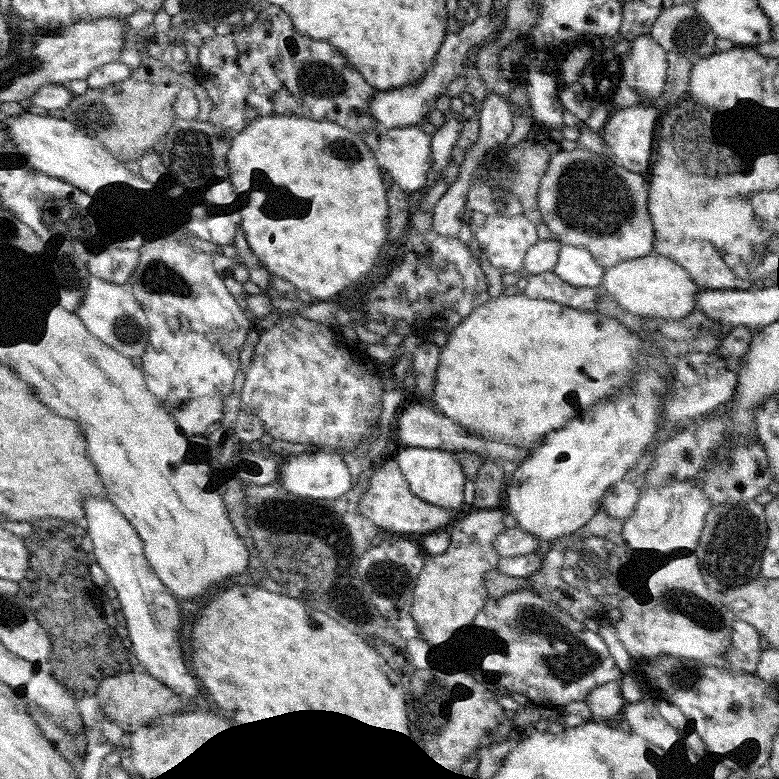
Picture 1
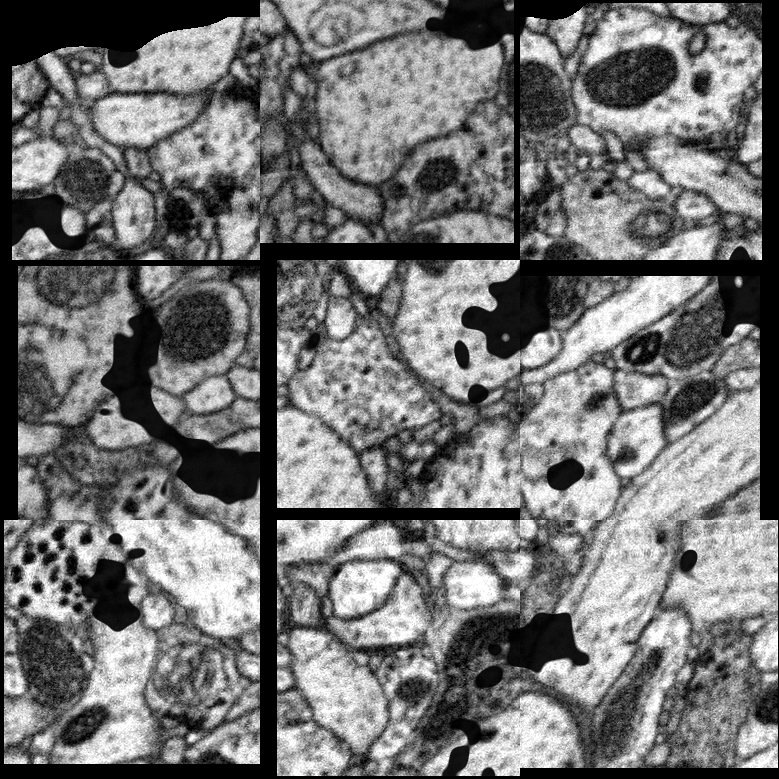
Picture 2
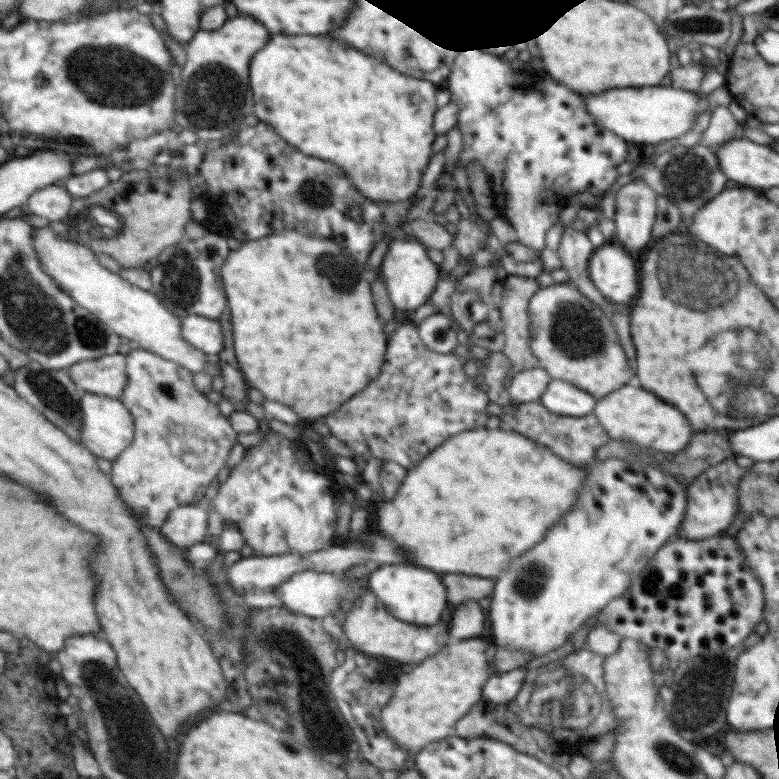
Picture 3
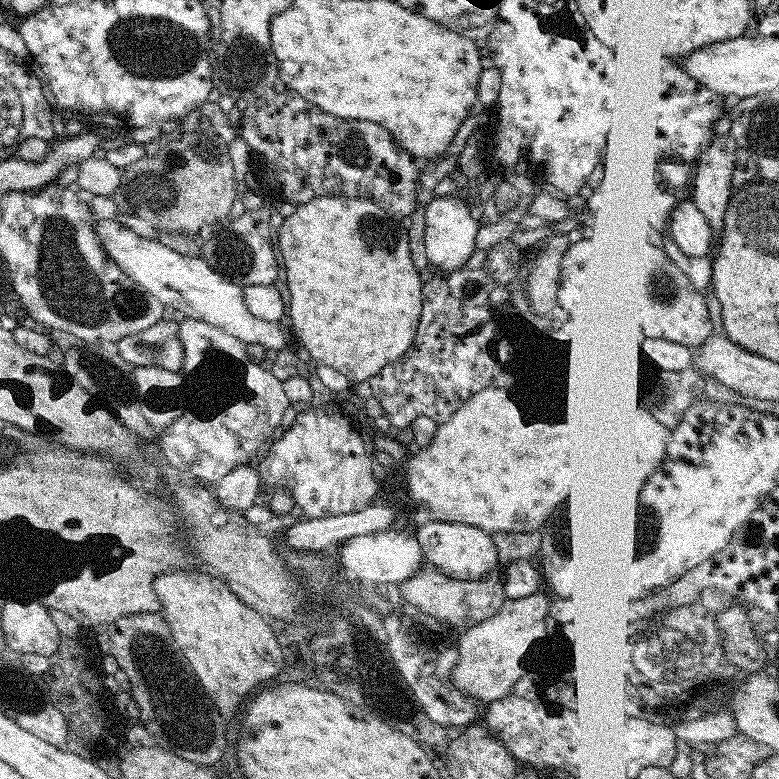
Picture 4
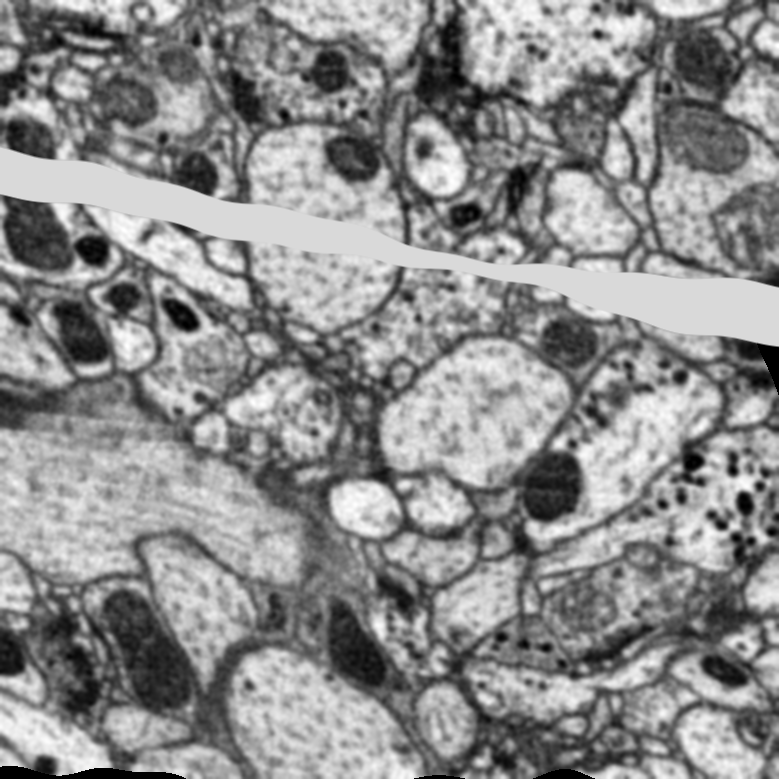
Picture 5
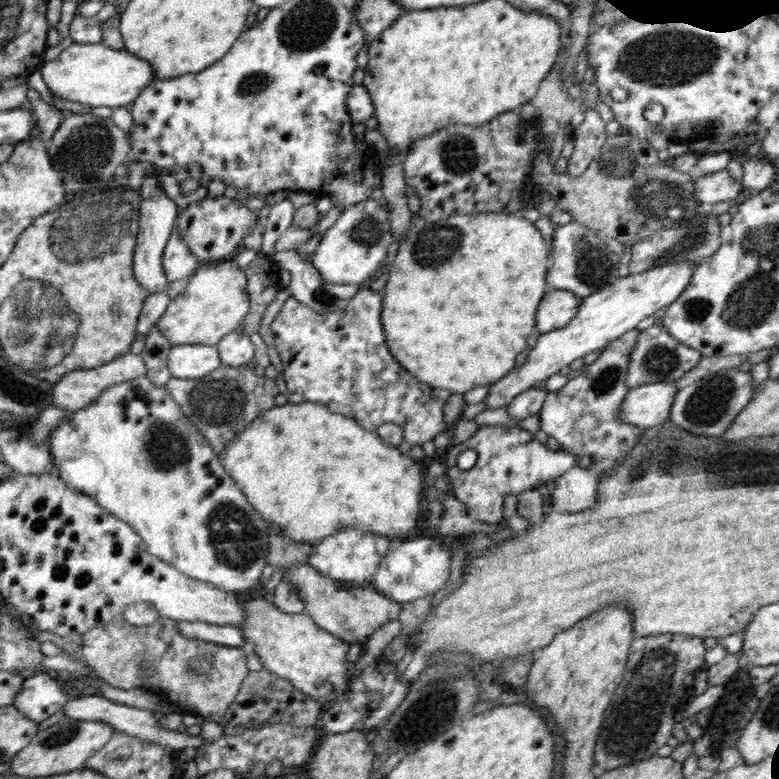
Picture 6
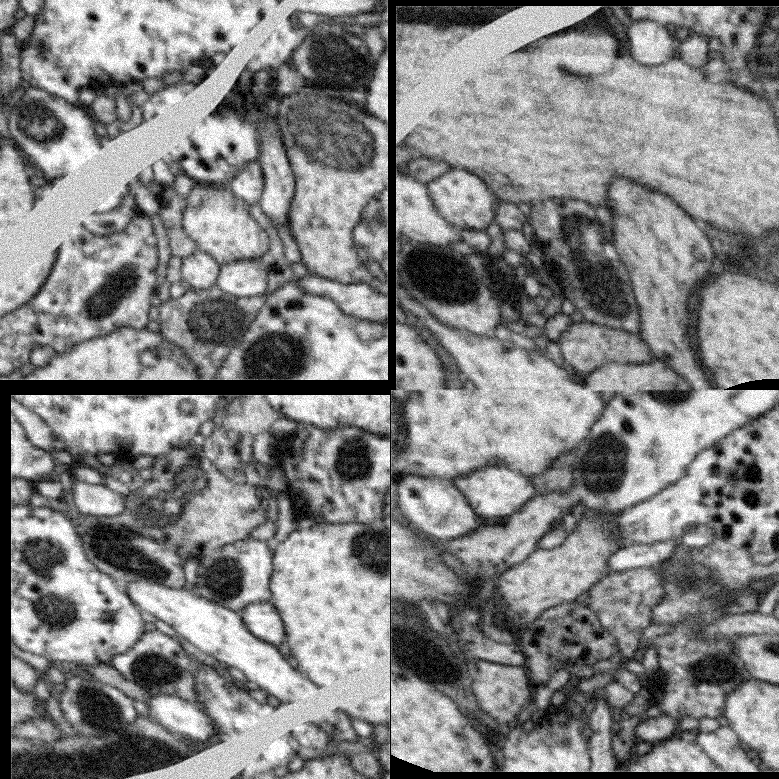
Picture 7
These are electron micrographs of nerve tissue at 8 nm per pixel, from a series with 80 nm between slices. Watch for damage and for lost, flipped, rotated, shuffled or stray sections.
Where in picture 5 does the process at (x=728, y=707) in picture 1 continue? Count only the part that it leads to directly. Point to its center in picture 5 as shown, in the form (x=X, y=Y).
(x=709, y=737)

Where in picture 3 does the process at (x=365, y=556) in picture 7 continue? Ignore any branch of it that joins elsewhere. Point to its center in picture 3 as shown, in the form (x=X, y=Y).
(x=306, y=329)

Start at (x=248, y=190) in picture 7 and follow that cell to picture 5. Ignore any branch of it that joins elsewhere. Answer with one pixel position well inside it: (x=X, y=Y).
(x=619, y=158)

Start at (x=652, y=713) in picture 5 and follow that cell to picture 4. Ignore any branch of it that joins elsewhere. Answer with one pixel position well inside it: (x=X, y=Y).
(x=736, y=757)

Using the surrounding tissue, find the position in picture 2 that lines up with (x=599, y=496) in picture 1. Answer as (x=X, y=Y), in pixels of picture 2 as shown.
(x=185, y=603)

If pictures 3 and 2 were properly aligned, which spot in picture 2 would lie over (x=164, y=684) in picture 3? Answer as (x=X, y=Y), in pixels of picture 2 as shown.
(x=584, y=671)

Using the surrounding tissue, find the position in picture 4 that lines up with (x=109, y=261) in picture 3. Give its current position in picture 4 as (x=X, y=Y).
(x=154, y=232)

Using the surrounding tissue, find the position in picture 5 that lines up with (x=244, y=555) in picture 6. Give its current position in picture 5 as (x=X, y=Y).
(x=543, y=503)

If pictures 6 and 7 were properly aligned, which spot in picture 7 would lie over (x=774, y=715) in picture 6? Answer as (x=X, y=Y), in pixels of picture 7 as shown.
(x=460, y=282)

